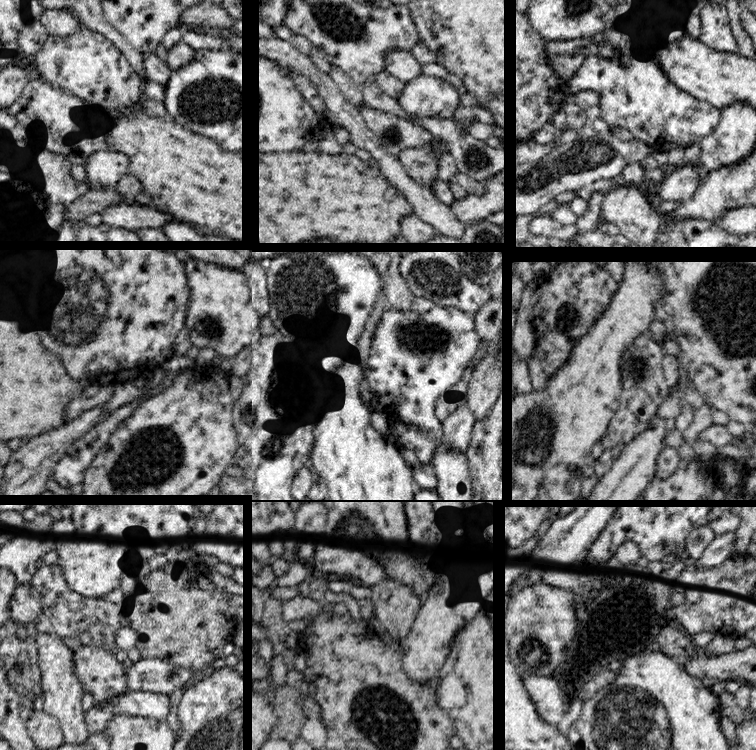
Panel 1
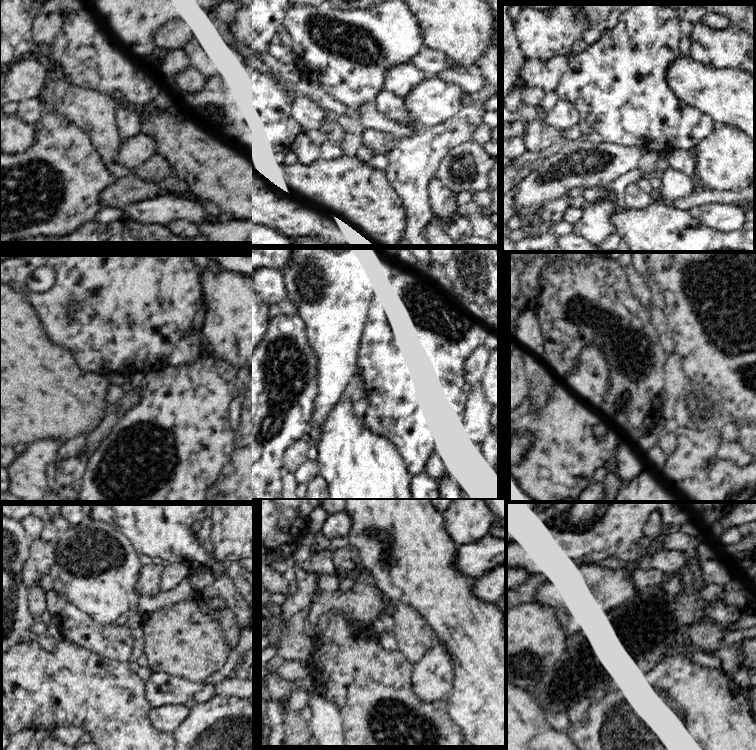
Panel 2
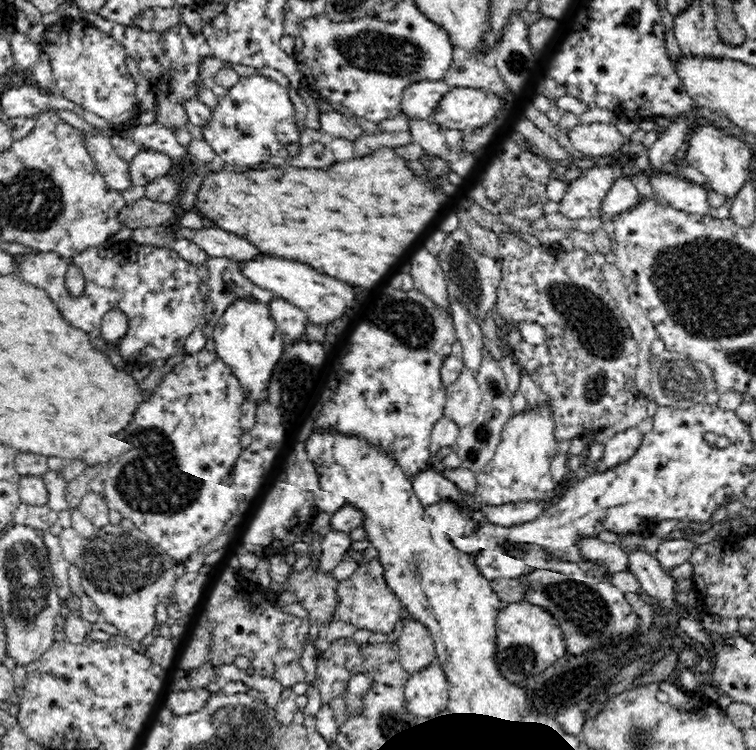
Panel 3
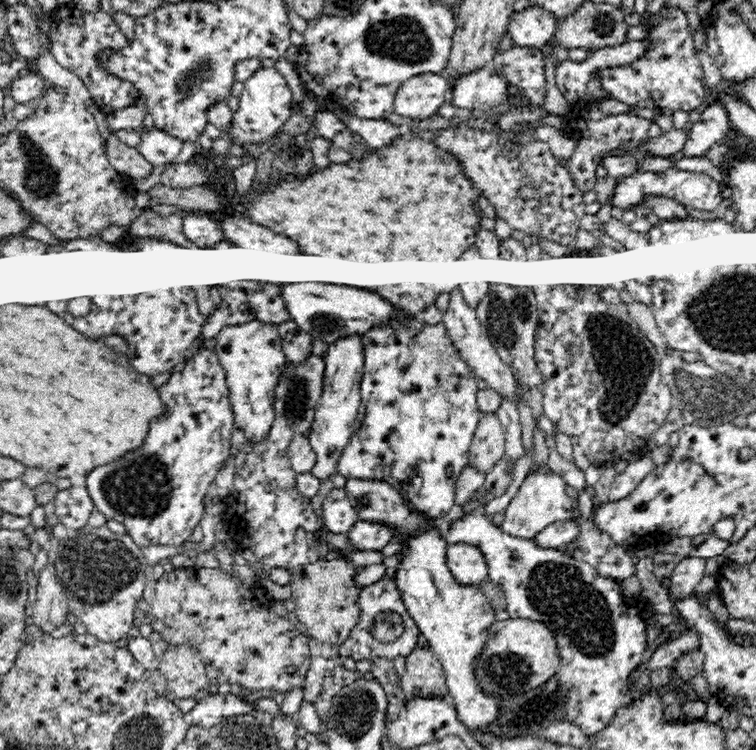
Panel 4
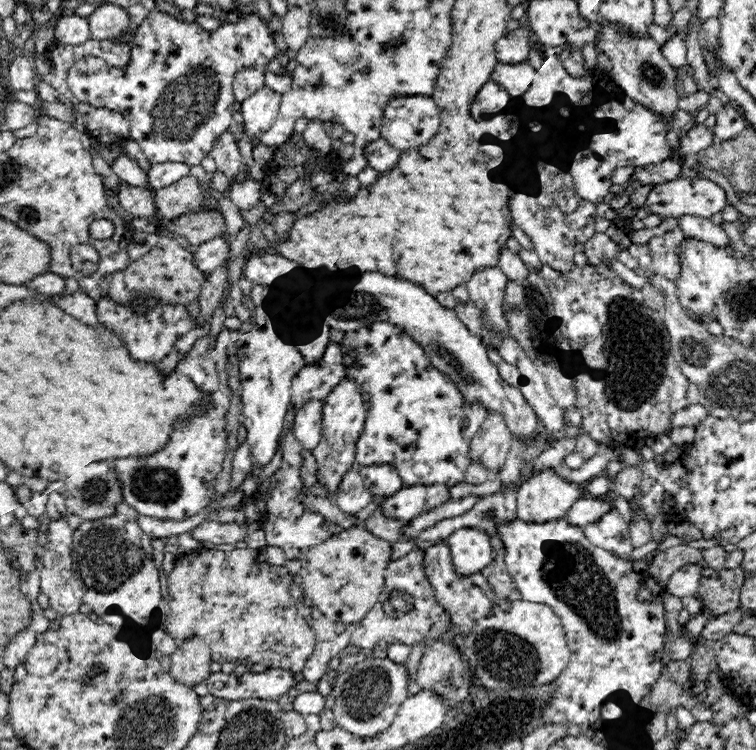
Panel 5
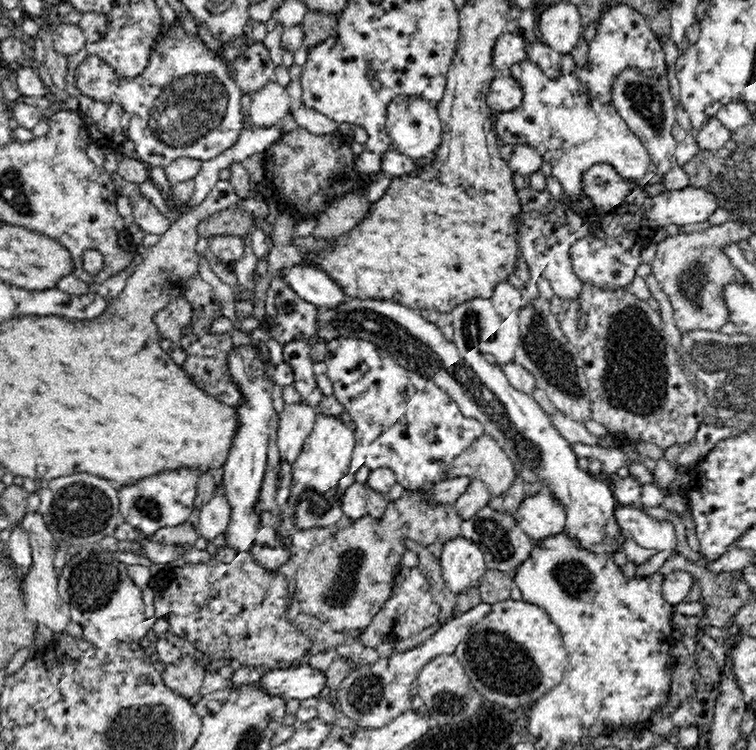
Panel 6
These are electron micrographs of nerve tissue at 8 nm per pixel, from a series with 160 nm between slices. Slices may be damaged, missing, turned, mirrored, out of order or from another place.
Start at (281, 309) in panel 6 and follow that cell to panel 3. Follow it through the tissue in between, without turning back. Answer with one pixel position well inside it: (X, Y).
(227, 284)

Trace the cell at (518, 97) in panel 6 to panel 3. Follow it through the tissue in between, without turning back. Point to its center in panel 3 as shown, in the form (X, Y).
(464, 109)

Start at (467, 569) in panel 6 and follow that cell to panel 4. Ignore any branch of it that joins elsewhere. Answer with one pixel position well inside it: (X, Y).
(468, 565)

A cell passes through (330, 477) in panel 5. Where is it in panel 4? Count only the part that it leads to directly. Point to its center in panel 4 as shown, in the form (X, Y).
(336, 416)

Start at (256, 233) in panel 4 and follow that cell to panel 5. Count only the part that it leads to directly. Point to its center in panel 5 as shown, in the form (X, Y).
(263, 269)

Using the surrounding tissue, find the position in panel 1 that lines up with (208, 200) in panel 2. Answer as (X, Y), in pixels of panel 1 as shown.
(193, 217)

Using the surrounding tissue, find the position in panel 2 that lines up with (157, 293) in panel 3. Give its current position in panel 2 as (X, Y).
(154, 294)

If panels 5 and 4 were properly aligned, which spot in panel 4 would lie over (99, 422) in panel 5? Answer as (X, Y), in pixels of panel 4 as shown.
(110, 426)

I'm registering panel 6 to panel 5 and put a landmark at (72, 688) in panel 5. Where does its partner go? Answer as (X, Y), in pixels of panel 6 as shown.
(69, 690)

